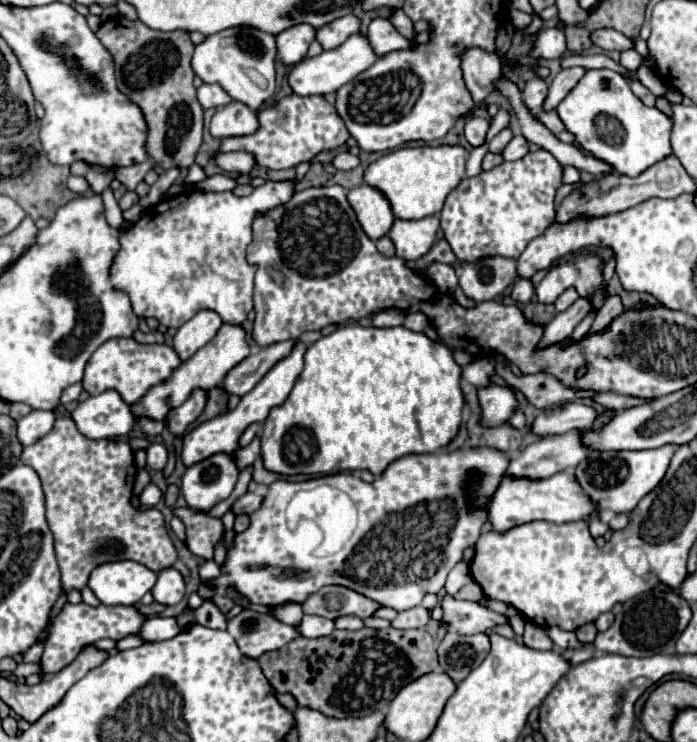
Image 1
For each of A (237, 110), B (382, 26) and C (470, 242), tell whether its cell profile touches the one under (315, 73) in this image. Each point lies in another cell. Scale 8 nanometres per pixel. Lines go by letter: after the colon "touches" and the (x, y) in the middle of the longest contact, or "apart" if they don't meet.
A: apart
B: touches (370, 45)
C: apart

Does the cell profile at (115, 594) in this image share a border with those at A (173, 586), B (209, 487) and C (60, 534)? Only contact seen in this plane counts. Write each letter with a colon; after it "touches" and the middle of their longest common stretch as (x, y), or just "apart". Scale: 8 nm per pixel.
A: touches (155, 582)
B: apart
C: touches (120, 560)

